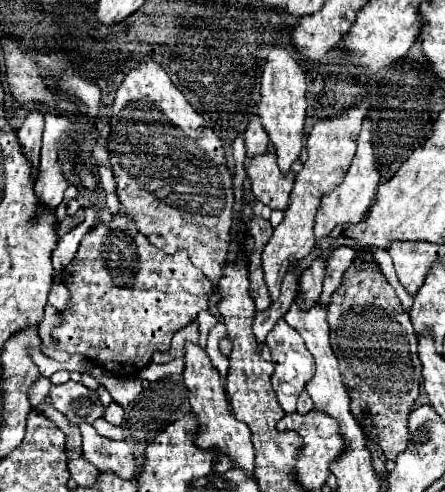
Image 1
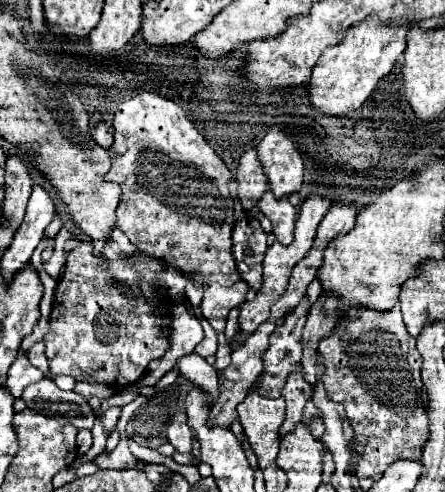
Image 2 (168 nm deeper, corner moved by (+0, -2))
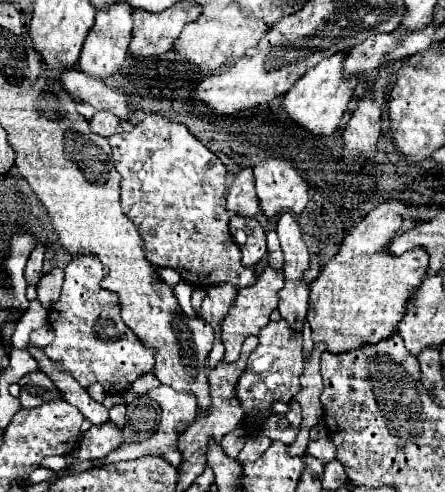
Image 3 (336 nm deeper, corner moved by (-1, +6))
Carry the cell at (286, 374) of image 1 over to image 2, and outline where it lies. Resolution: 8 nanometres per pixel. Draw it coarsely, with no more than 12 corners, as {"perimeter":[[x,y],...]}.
{"perimeter":[[303,366],[289,376],[281,394],[287,416],[279,436],[295,430],[311,386],[303,380]]}

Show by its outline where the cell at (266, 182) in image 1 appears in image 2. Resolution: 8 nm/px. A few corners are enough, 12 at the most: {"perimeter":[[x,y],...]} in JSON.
{"perimeter":[[271,192],[259,200],[259,210],[271,220],[283,246],[293,242],[297,210],[289,198]]}

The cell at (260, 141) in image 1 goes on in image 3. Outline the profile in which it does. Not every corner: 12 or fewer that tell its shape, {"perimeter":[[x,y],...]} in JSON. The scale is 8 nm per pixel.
{"perimeter":[[242,168],[230,186],[226,208],[240,216],[256,216],[254,174]]}

